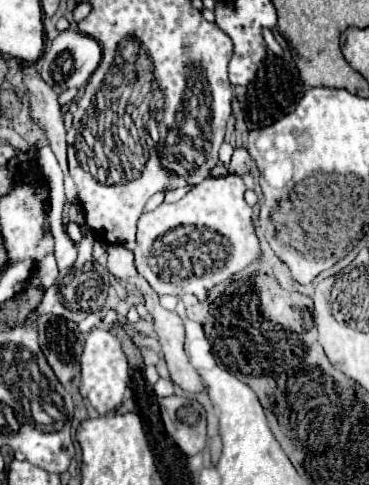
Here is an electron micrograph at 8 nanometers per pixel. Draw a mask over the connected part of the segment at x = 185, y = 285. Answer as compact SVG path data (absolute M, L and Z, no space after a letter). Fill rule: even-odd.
M228 174L206 178L182 200L160 204L154 212L140 216L136 236L136 270L158 294L194 294L206 300L208 290L252 264L260 254L260 244L252 228L252 208L244 200L244 182ZM194 226L188 230L174 230ZM198 228L208 228L206 232Z

